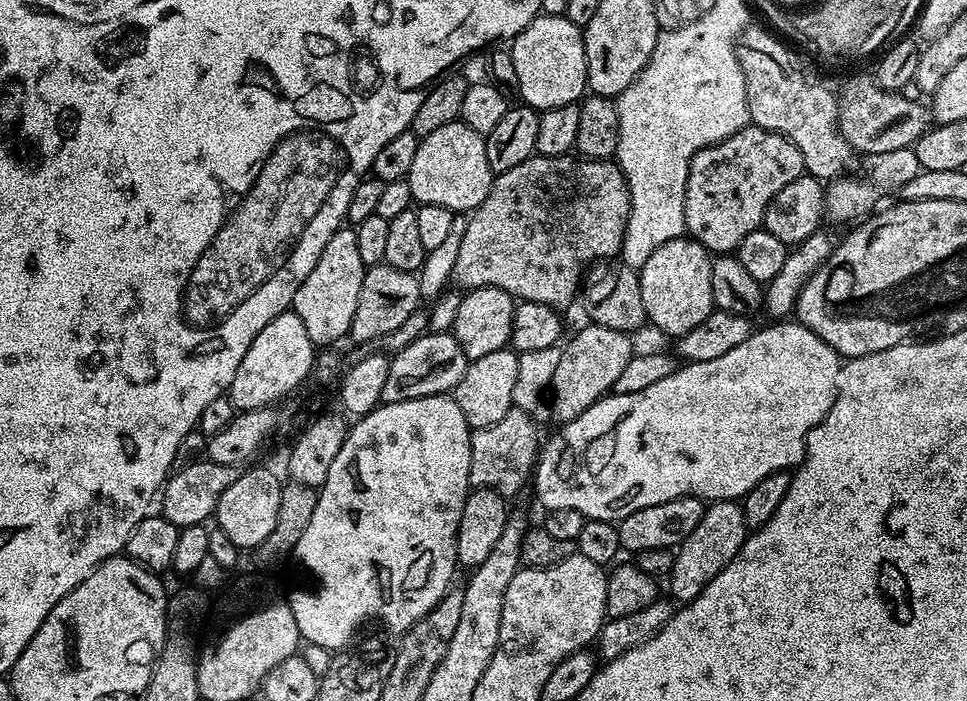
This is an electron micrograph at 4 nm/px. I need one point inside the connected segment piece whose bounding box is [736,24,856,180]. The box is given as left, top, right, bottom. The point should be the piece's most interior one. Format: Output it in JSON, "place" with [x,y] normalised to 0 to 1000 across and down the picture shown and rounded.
{"place":[806,141]}

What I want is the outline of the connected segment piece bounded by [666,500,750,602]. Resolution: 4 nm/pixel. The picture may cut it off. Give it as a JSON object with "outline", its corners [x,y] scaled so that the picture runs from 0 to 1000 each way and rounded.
{"outline":[[[743,713],[733,718],[718,756],[714,756],[702,782],[698,783],[695,813],[689,823],[692,845],[690,849],[699,859],[722,853],[728,837],[756,802],[759,790],[763,790],[775,759],[774,748],[769,743],[768,723],[762,715]]]}

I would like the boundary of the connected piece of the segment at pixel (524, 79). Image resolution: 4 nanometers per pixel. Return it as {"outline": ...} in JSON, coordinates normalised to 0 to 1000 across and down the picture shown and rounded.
{"outline":[[[583,21],[581,23],[553,23],[548,31],[548,37],[544,37],[544,43],[540,43],[527,58],[527,73],[532,83],[532,101],[536,106],[536,137],[545,153],[562,157],[564,154],[572,154],[573,151],[585,151],[586,148],[597,147],[605,136],[608,123],[608,101],[606,100],[606,71],[604,70],[604,47],[598,39],[594,37],[594,31],[589,31]]]}

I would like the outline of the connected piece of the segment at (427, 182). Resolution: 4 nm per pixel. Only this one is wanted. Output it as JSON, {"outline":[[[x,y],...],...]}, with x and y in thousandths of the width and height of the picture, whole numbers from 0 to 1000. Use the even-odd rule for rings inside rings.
{"outline":[[[474,170],[449,185],[449,191],[434,195],[421,260],[431,292],[457,294],[469,305],[487,305],[507,277],[510,255],[507,231],[503,231],[501,195]]]}

